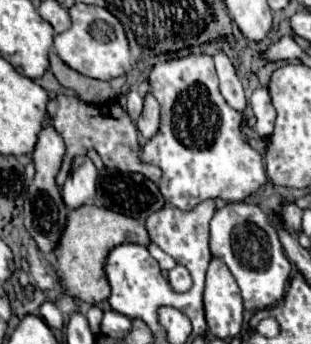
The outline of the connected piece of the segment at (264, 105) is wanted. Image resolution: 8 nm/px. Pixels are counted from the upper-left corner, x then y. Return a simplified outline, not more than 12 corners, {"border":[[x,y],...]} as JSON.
{"border":[[256,89],[250,97],[256,115],[254,133],[268,137],[276,111],[268,89]]}

